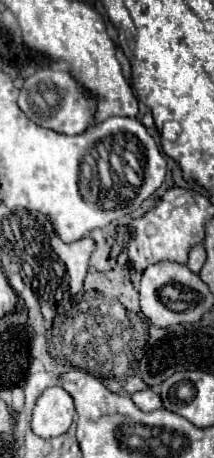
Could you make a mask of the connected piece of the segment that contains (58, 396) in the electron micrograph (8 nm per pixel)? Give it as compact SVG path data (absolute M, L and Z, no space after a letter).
M48 388L38 398L32 416L32 430L40 438L54 438L64 434L74 422L74 400L60 388Z

